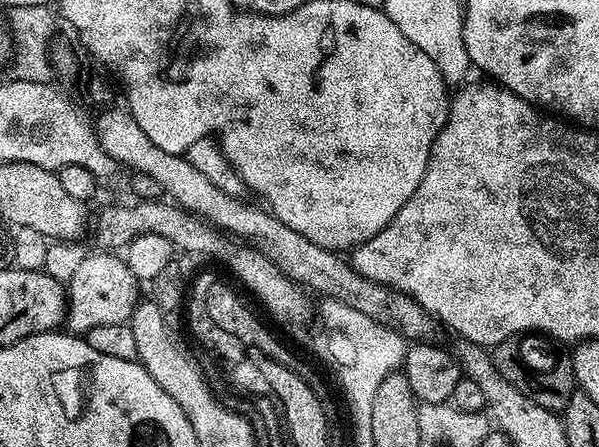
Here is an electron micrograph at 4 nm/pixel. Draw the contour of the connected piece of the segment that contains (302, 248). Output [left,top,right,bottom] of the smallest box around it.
[93,111,433,341]

